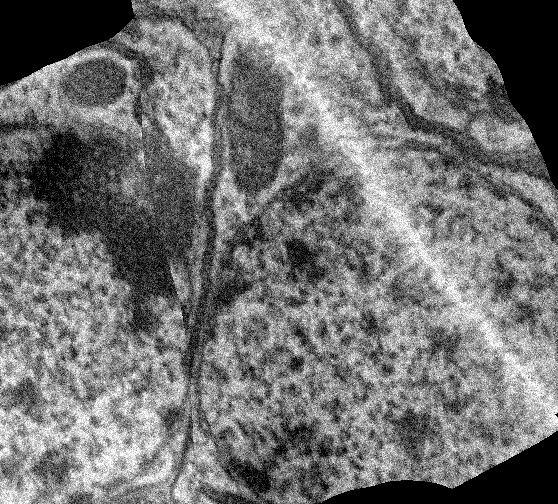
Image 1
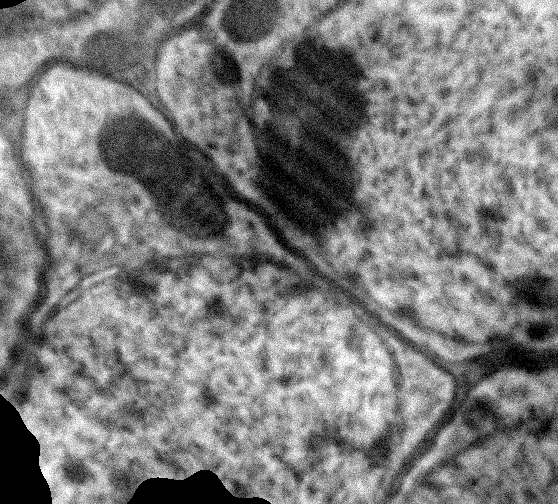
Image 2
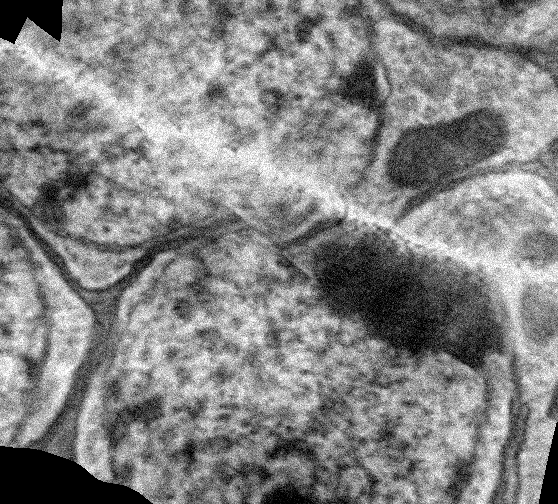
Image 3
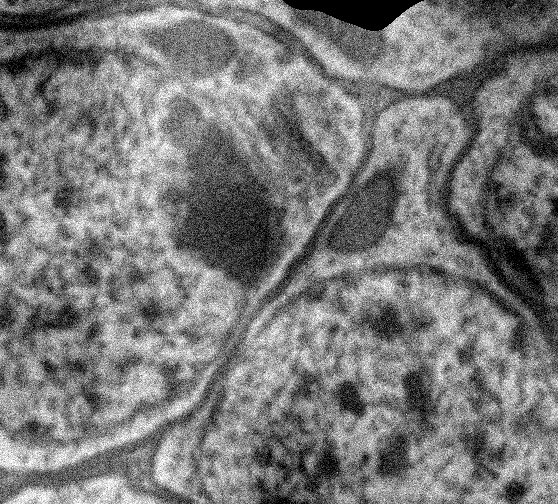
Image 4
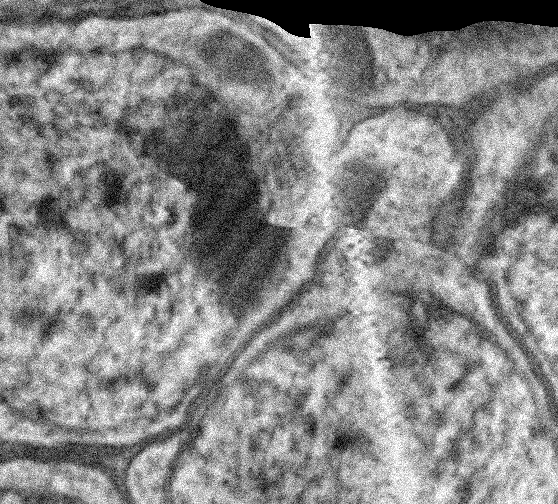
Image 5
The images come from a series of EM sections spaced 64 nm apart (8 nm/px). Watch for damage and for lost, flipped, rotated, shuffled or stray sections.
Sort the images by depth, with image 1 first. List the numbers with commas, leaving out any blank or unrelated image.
1, 2, 3, 5, 4

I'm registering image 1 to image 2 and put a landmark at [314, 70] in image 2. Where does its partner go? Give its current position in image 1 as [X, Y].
[70, 163]

